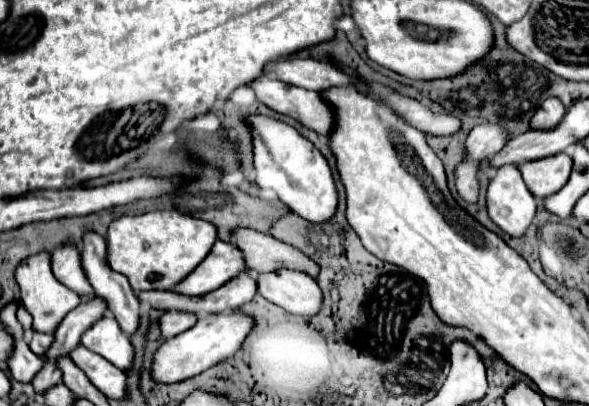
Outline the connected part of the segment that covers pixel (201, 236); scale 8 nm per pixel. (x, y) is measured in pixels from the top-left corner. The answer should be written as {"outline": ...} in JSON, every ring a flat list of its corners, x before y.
{"outline":[[177,210,121,216,111,222,107,234,109,266,129,278,136,295,141,290,171,290,205,260,215,242,217,228,213,222]]}

